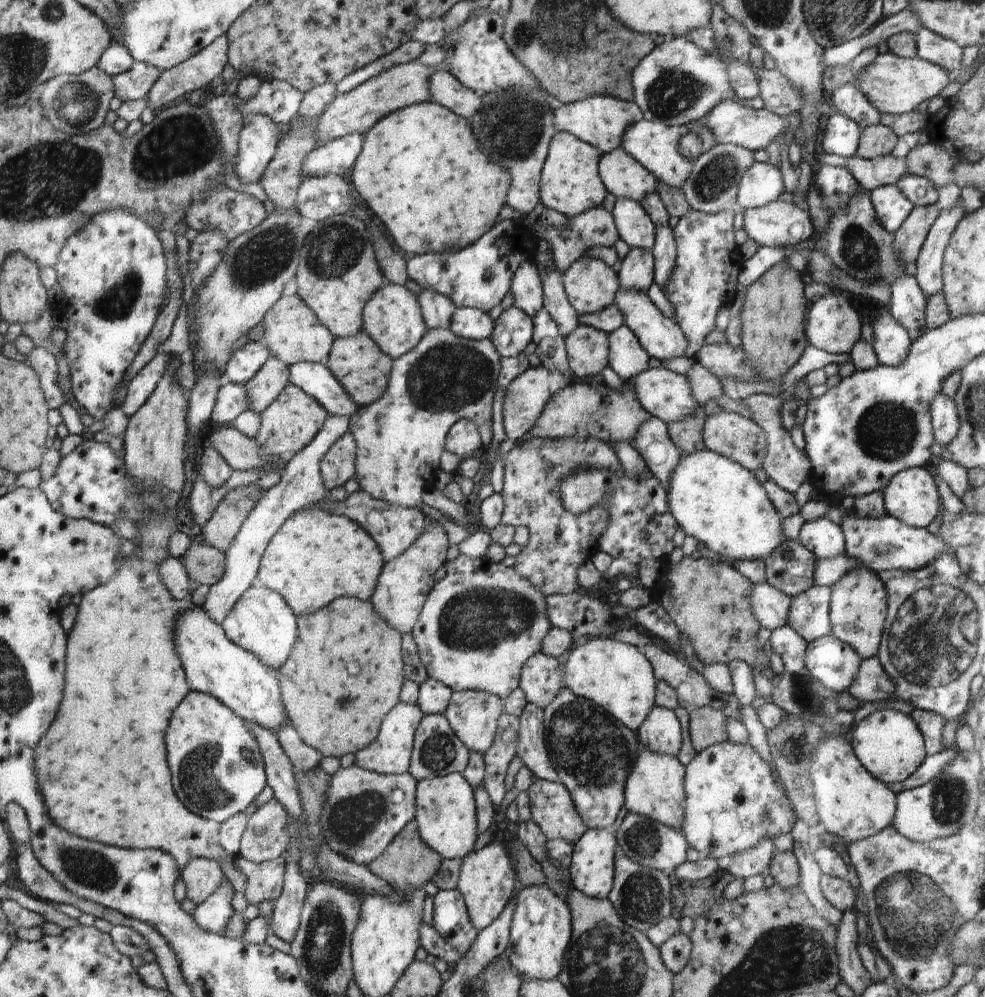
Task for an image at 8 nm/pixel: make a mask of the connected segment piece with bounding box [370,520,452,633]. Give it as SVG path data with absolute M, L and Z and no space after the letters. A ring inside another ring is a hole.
M432 520L427 531L410 548L398 558L386 561L370 600L375 611L381 618L388 620L392 628L403 633L412 632L427 602L427 596L434 590L445 564L448 564L448 552L452 552L452 536L448 536L448 528L444 528L444 524Z

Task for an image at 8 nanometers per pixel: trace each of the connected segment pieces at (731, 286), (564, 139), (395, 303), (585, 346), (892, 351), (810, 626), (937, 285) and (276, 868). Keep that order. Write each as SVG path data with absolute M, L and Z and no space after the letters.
M735 208L716 214L688 211L673 228L676 262L671 281L663 290L672 302L676 319L687 337L686 356L695 359L703 348L704 338L716 328L718 310L730 305L736 296L737 276L746 257L736 244L734 236Z
M557 130L556 144L552 144L552 156L548 164L543 164L540 201L546 208L553 208L567 217L582 214L594 206L601 206L606 198L606 190L601 176L598 176L598 149L585 143L572 133Z
M389 283L366 302L363 310L363 330L392 360L395 361L402 355L406 355L408 351L418 346L423 336L427 334L418 296L404 285Z
M580 323L568 336L571 372L584 378L596 376L610 364L610 338L600 329Z
M878 314L870 321L876 334L873 345L880 365L897 367L911 351L912 340L907 330L890 314Z
M814 584L791 599L788 625L807 643L831 634L831 587Z
M960 204L950 210L940 210L919 250L912 268L915 279L928 300L943 290L944 251L965 214L966 210Z
M238 856L241 862L238 868L248 875L248 886L245 892L250 904L258 906L264 900L276 900L284 884L285 862L282 856L274 860L255 863L246 857Z

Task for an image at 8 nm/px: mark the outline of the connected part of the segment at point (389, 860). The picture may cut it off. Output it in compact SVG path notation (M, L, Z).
M412 819L408 822L403 832L392 840L387 850L378 855L367 864L368 870L386 881L392 889L400 892L414 891L416 887L422 887L423 882L428 882L436 871L442 858L424 842L420 836L418 822Z

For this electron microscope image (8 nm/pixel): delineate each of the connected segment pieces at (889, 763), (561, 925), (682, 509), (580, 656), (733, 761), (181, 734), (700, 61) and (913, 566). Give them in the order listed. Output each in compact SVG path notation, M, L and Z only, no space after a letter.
M878 709L862 719L853 728L851 744L863 767L886 784L908 779L926 758L925 742L914 719L894 709Z
M545 884L520 887L515 906L514 918L512 919L511 931L509 932L508 946L504 956L517 970L522 981L527 980L552 980L558 978L563 968L563 960L566 958L566 950L570 946L573 932L571 911L564 898L552 892Z
M704 449L683 455L675 468L667 490L671 513L686 535L693 536L714 554L734 561L765 561L772 551L784 542L782 517L771 503L766 489L756 480L754 473L736 461L714 451Z
M588 639L572 649L564 664L566 688L577 697L595 702L629 729L637 731L654 710L658 678L640 648L616 639Z
M724 741L715 743L701 750L686 765L686 816L684 817L683 835L692 848L698 850L701 857L712 857L717 860L727 856L743 853L755 847L759 840L765 837L773 838L791 832L796 828L795 807L791 797L787 795L787 788L781 782L781 776L772 774L772 768L760 753L748 742L734 744Z
M194 690L179 706L175 718L172 728L168 728L168 748L180 800L197 815L219 823L226 823L233 816L248 810L248 804L252 804L266 786L267 777L264 776L262 749L250 729L251 724L219 697Z
M674 37L654 48L634 67L631 83L643 118L665 125L694 123L718 103L737 100L729 83L727 64L719 54L703 51L686 37Z
M842 511L839 526L846 535L845 554L862 562L864 567L875 573L889 570L915 571L925 568L934 563L946 548L941 536L937 537L927 529L904 524L888 514L876 519Z

